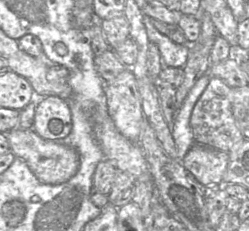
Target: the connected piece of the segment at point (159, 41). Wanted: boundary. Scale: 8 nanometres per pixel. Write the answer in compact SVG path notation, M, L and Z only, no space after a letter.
M148 16L143 17L143 22L144 26L146 28L146 33L147 37L149 39L149 42L154 43L157 45L160 56L161 56L161 61L163 63L163 66L166 67L176 67L176 68L183 68L184 65L186 64L188 54L189 54L189 44L176 44L172 40L170 40L166 35L163 35L160 33L156 27L153 25L153 20Z

